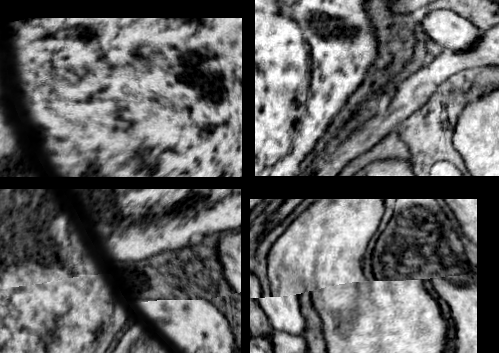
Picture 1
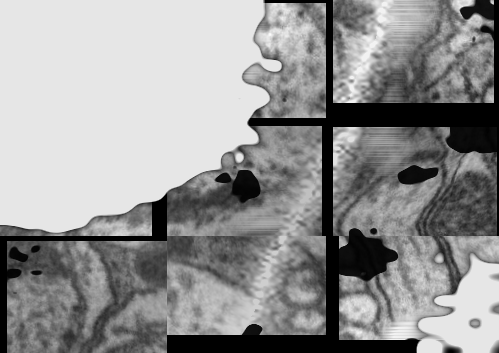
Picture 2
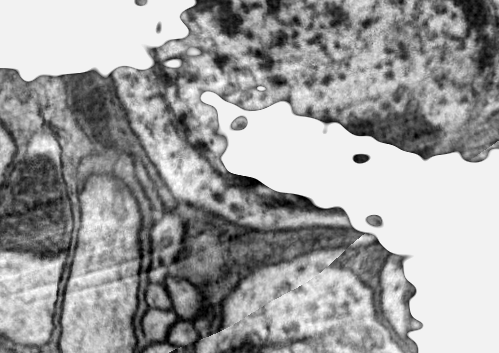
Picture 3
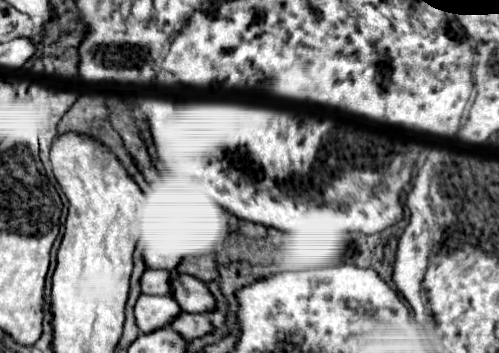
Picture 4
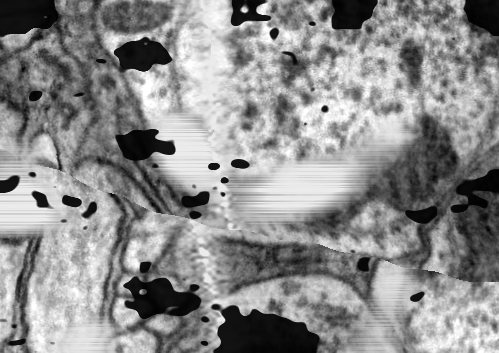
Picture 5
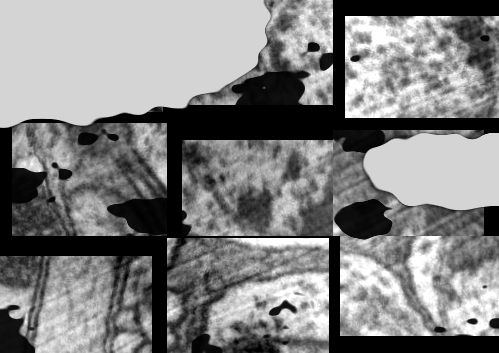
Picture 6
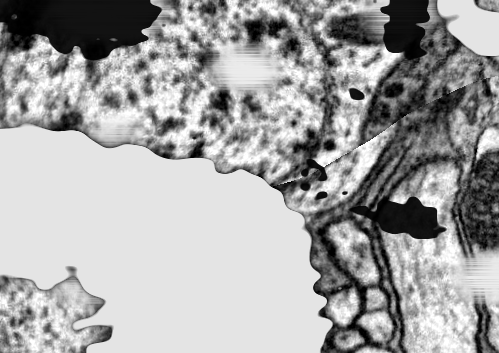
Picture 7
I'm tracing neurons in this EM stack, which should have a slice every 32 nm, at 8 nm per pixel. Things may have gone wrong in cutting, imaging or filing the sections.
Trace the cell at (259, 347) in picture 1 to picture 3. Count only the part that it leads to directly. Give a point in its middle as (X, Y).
(186, 301)

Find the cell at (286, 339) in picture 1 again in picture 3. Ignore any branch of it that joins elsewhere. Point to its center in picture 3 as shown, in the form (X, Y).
(156, 296)

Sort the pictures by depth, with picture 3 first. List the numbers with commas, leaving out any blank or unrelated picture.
3, 6, 7, 5, 4, 2, 1

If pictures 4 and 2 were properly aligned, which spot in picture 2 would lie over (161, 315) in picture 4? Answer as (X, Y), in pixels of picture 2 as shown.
(355, 312)

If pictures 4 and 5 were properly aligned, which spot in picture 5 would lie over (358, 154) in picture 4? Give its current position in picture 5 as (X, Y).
(384, 193)

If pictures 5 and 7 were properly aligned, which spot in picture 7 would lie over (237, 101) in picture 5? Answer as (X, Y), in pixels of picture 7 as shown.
(262, 94)

